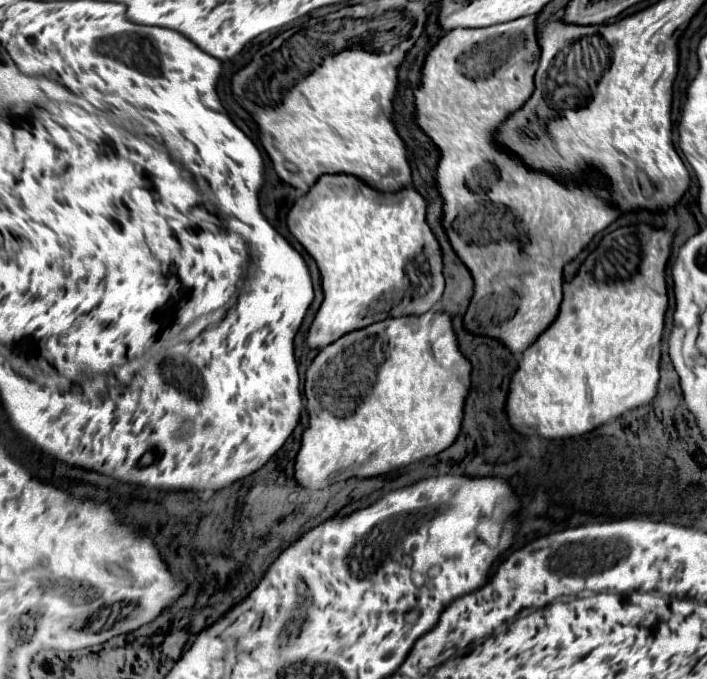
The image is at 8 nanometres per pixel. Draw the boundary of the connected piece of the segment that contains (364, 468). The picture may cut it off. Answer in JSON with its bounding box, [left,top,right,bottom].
[295,312,471,488]

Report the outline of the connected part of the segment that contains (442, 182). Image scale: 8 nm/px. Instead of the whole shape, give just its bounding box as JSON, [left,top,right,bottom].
[415,16,617,354]

